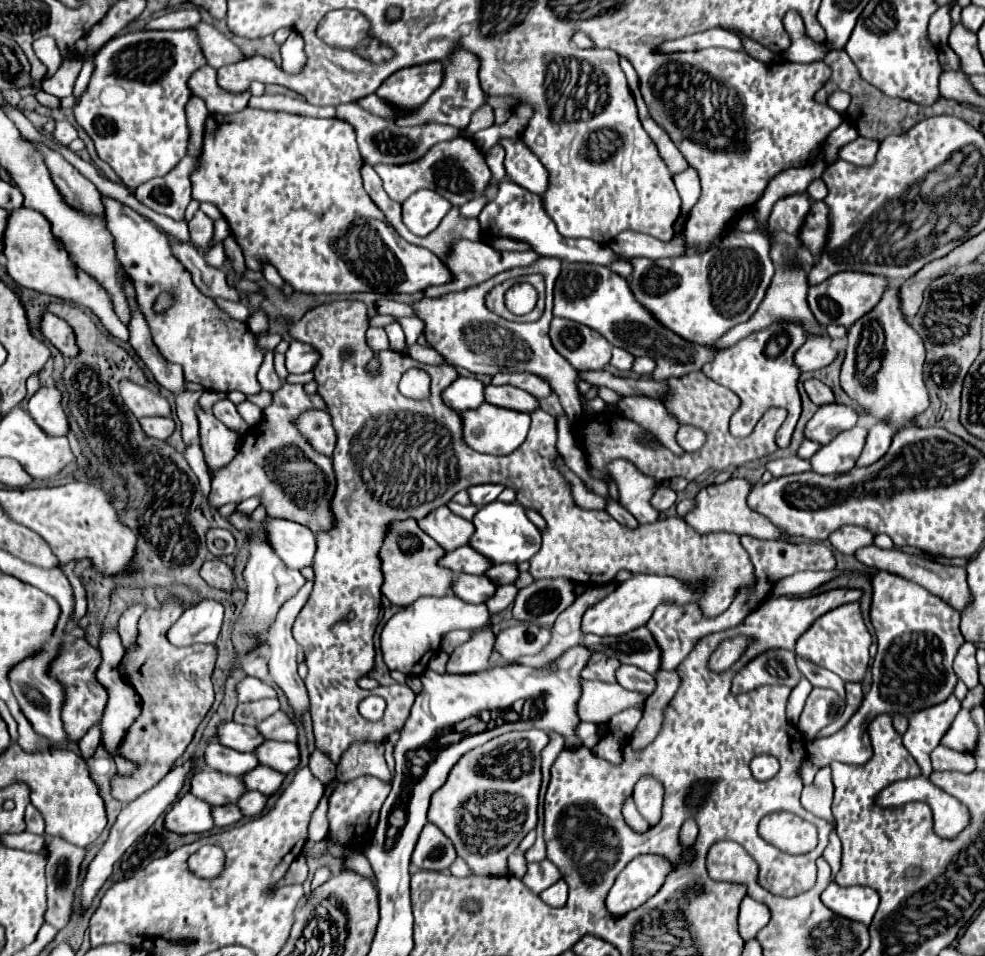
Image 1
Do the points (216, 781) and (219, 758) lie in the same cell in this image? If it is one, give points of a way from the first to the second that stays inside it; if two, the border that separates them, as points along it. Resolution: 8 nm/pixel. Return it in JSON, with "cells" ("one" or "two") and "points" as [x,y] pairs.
{"cells":"two","points":[[206,766],[208,767],[208,769],[217,770],[217,772],[224,772],[225,774],[243,777]]}

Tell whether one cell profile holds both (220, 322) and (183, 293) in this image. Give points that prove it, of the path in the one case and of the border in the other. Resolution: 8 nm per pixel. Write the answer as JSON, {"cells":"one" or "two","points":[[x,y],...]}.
{"cells":"one","points":[[196,313]]}

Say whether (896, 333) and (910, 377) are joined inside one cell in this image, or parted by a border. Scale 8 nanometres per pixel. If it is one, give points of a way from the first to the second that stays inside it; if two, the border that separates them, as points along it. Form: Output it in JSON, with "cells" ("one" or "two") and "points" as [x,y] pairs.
{"cells":"one","points":[[895,356]]}

